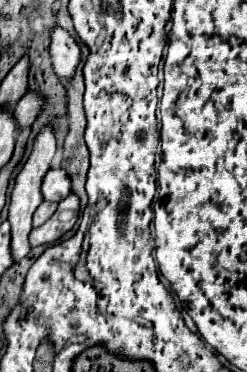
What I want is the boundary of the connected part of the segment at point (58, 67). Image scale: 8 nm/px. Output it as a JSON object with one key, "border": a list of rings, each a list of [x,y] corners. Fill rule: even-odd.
{"border":[[[60,25],[50,27],[50,59],[58,77],[72,77],[80,61],[80,47]]]}

